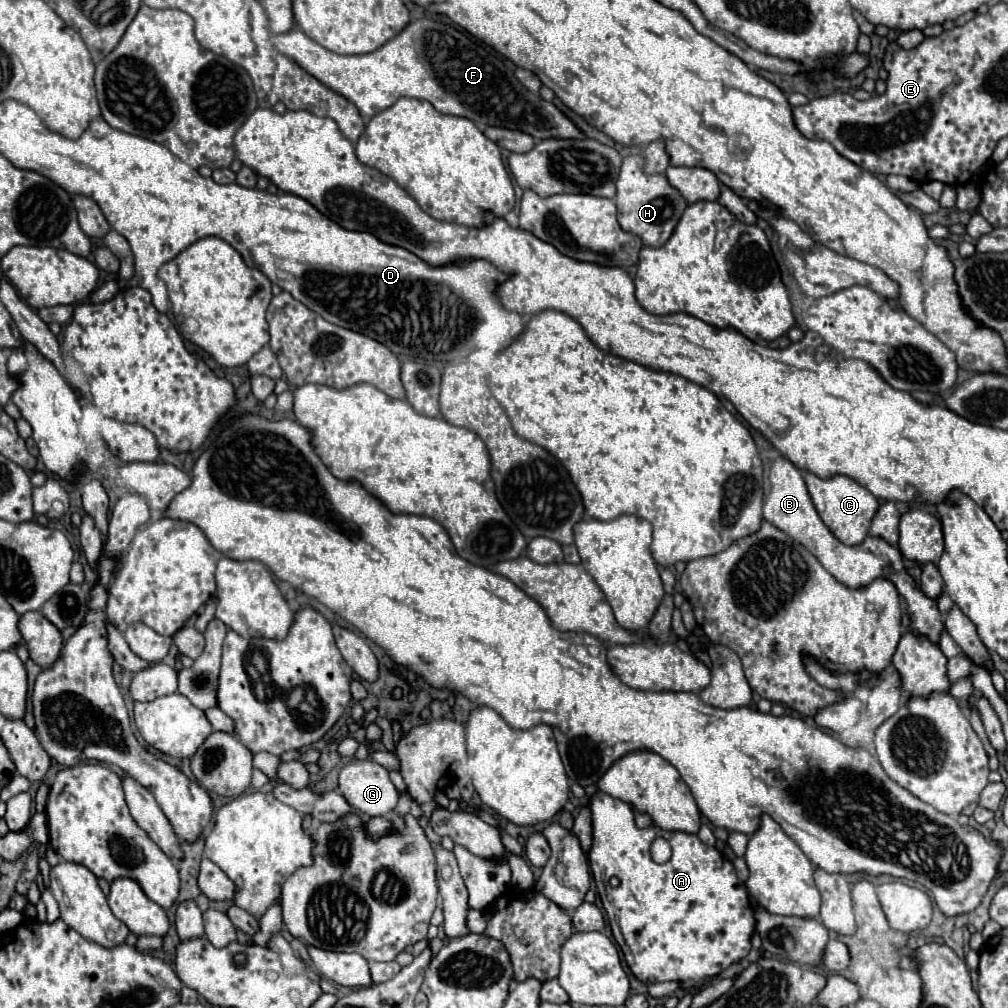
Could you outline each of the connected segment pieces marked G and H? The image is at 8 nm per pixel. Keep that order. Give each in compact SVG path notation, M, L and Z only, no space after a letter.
M356 759L346 763L338 781L338 791L346 797L356 813L366 817L390 813L400 797L388 771L372 759Z
M640 153L624 157L616 185L618 193L614 197L614 203L618 207L618 221L624 231L638 235L648 247L662 247L670 239L676 223L680 221L680 215L688 207L686 199L680 195L678 189L668 183L664 175L644 173L644 157Z

